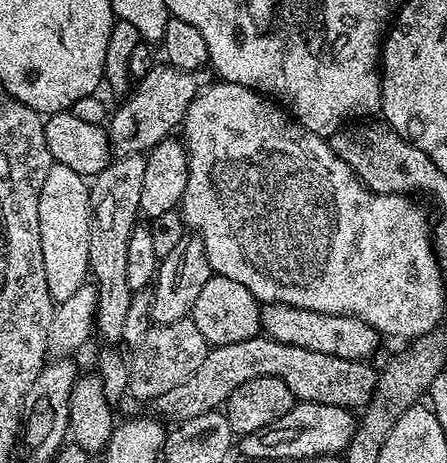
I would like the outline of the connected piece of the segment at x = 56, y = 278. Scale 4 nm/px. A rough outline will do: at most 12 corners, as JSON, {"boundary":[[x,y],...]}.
{"boundary":[[52,163],[37,222],[57,302],[91,271],[91,190]]}

